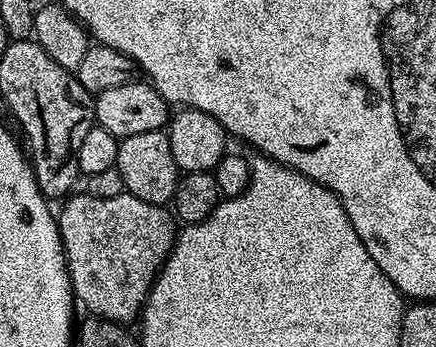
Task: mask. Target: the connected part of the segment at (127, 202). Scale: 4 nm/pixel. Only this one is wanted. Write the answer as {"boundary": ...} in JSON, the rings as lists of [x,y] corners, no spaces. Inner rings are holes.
{"boundary":[[[74,193],[62,205],[56,218],[75,300],[83,303],[90,315],[130,325],[141,316],[150,285],[174,247],[176,226],[171,212],[125,193],[116,197]]]}

